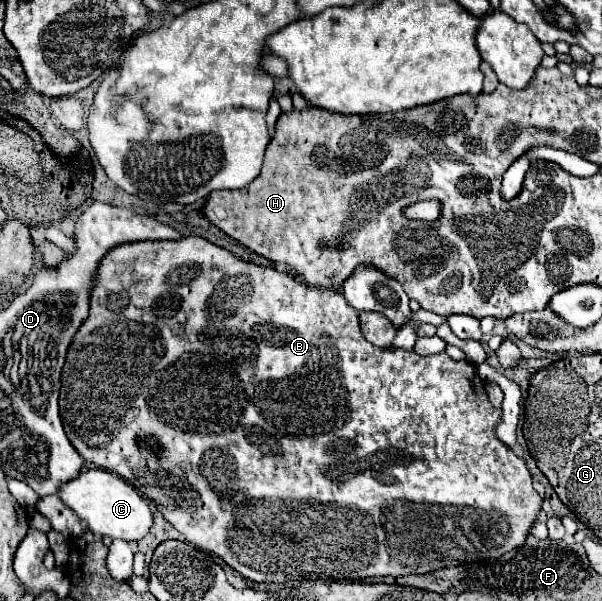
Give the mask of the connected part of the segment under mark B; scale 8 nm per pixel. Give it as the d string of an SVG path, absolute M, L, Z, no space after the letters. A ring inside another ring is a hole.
M186 236L174 242L126 242L126 244L118 244L112 250L108 250L104 254L104 258L100 260L98 268L96 268L96 278L94 278L94 286L90 290L90 314L88 318L82 322L82 326L78 328L78 332L74 334L74 340L66 352L66 362L62 368L62 388L60 388L60 416L64 422L64 430L68 434L68 440L72 442L72 446L78 450L80 456L84 456L88 462L92 462L94 466L102 466L106 470L112 470L116 474L120 474L122 478L128 478L140 492L144 492L154 504L156 508L164 514L164 518L180 532L184 534L184 538L208 552L218 554L220 558L226 560L228 566L232 566L236 572L240 572L242 576L254 580L254 582L290 582L290 580L324 580L324 582L350 582L350 580L364 580L370 576L410 576L410 574L426 574L426 572L434 572L434 570L442 570L442 568L450 568L450 566L462 566L468 562L476 562L476 560L488 560L488 558L498 558L510 550L514 550L516 546L524 544L524 538L530 530L530 526L536 520L536 514L540 510L542 504L542 496L532 488L532 476L524 464L522 458L518 458L506 444L502 444L496 436L494 436L494 426L500 420L500 410L496 410L486 396L484 390L484 382L480 380L476 368L472 364L468 364L466 360L452 360L448 358L444 352L436 354L436 356L428 356L422 358L416 352L408 352L408 350L394 350L394 348L378 348L374 344L370 344L362 332L360 332L360 322L358 322L358 314L356 310L342 298L340 292L336 290L310 290L310 286L306 286L302 280L290 276L290 274L280 274L274 268L264 268L264 266L254 266L248 262L242 262L240 258L236 258L234 254L230 254L224 248L214 246L212 242L200 238L200 236ZM142 434L154 434L160 438L164 452L158 454L150 454L146 450L142 450L136 444L136 436Z

